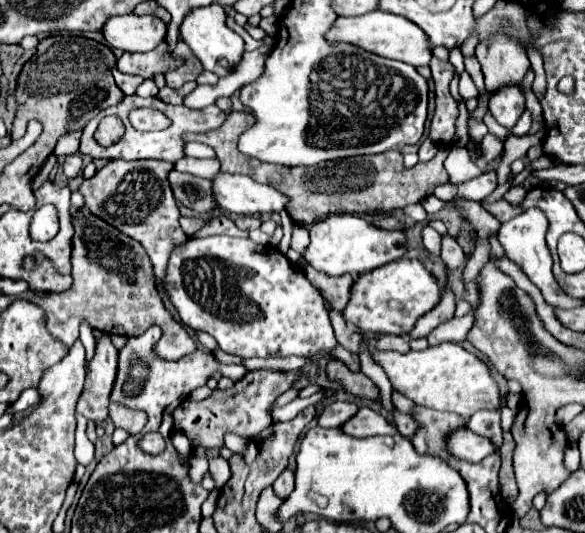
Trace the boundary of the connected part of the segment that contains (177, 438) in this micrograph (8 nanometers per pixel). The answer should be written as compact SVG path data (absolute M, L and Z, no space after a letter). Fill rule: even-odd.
M175 431L173 432L171 439L176 448L176 452L178 452L178 456L182 458L182 462L188 462L188 460L190 460L189 456L192 450L187 436L183 432Z

